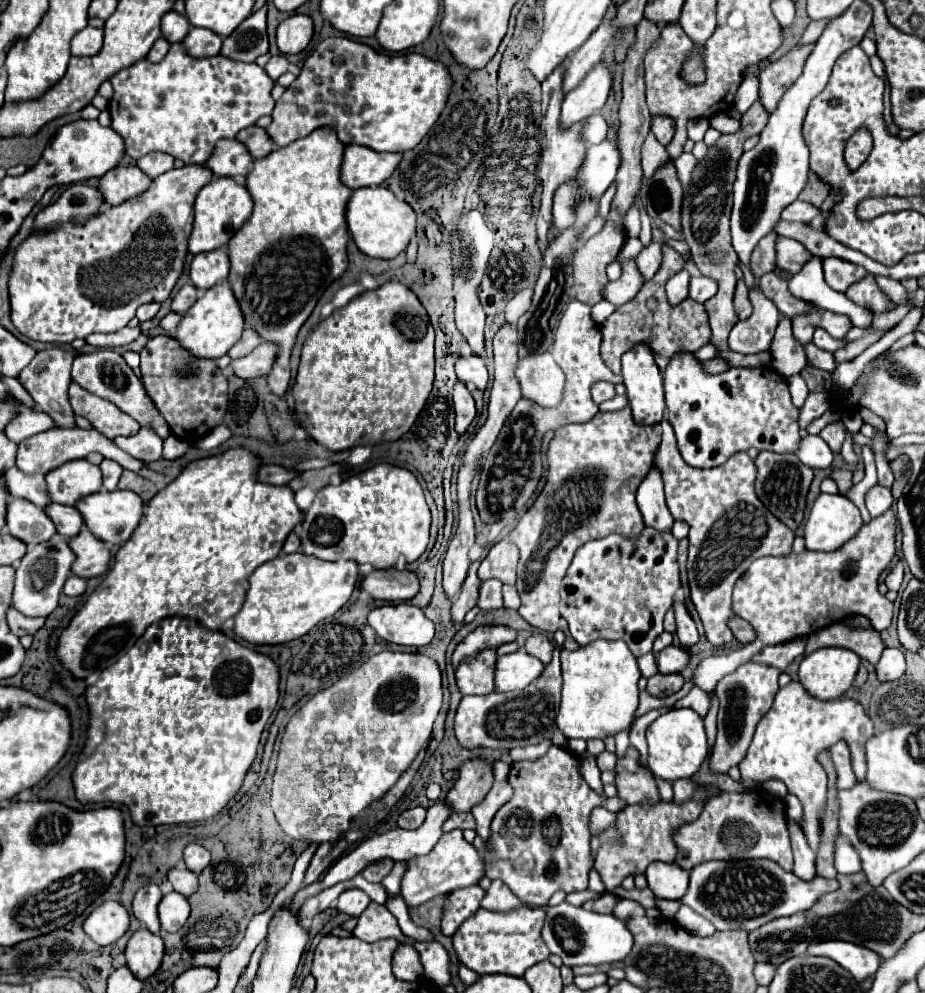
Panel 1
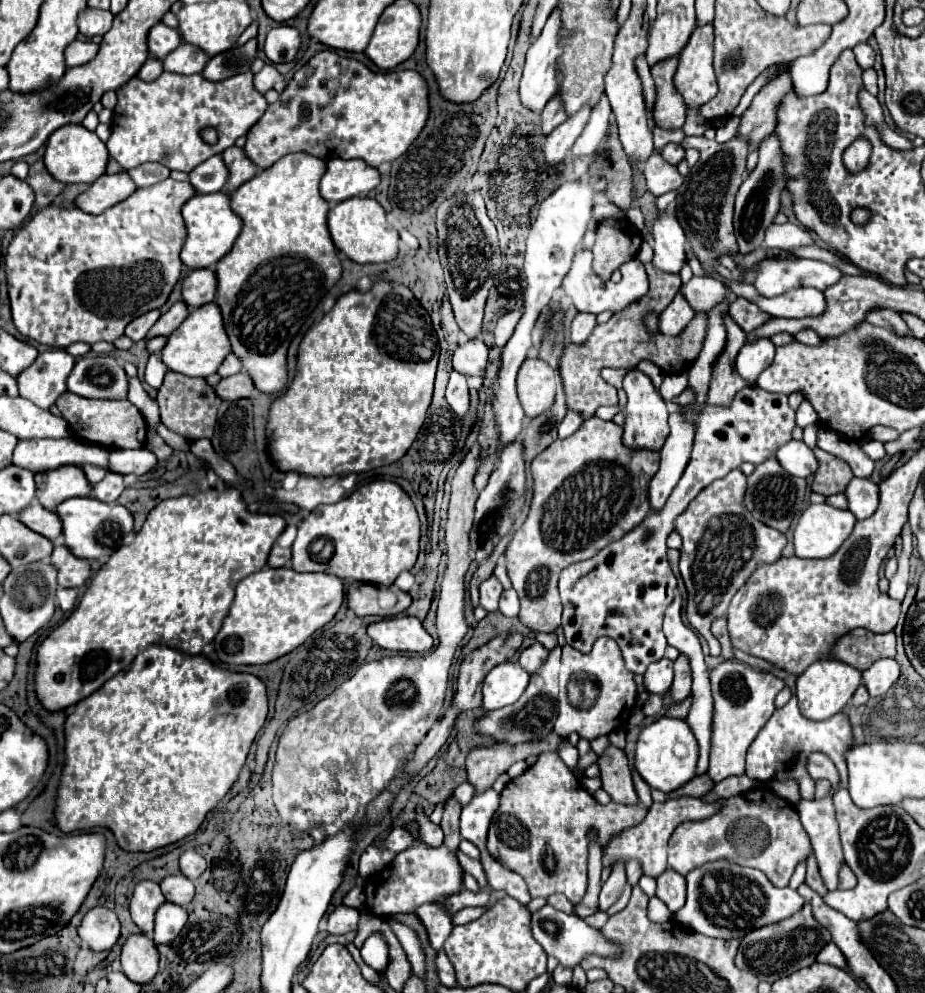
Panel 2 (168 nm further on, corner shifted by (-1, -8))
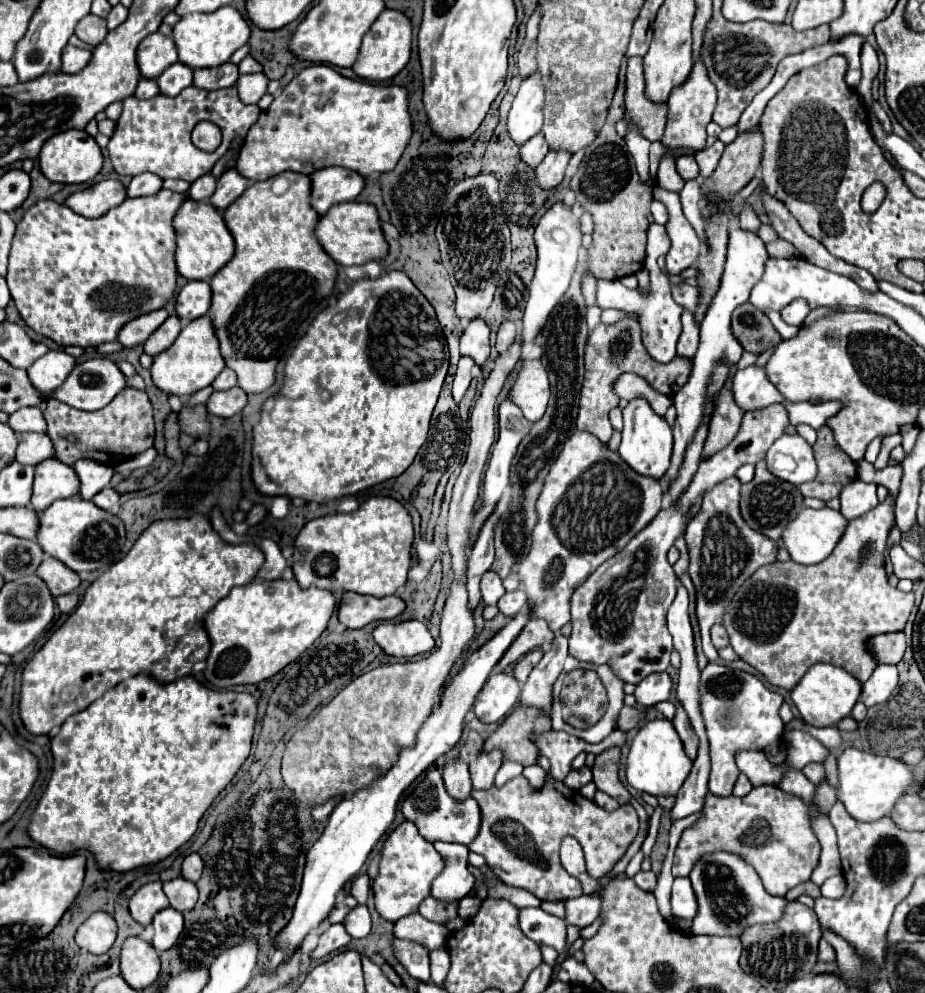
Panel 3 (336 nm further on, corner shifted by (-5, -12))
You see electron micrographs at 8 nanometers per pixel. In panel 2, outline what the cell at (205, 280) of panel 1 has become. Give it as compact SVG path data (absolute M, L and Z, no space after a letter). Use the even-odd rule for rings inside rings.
M191 270L191 274L183 280L183 302L187 302L189 308L199 308L203 304L209 304L215 300L217 292L217 278L213 270Z

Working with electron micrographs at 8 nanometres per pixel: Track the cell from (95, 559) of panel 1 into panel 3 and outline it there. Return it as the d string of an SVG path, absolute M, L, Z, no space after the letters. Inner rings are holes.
M47 556L41 562L41 566L37 568L37 574L47 582L53 596L71 594L81 584L81 578L77 572L69 570L67 566L63 566L63 562L59 562L57 558L51 558L51 556Z

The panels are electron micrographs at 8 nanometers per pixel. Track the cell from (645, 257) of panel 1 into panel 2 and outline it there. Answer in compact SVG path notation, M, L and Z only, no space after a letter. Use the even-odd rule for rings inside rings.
M663 212L653 222L653 266L663 272L679 272L683 268L683 256L687 250L687 238L677 222L675 212Z

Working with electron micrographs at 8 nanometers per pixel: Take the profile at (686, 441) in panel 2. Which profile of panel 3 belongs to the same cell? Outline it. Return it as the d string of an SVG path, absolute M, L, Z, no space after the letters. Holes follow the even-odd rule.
M733 228L729 232L729 250L727 250L727 262L725 262L725 272L721 278L721 286L717 290L717 294L713 296L705 318L701 320L700 325L700 340L695 360L693 360L693 370L691 376L687 380L687 384L675 394L673 402L677 408L677 420L673 424L673 438L675 438L675 446L673 446L673 456L671 456L671 466L665 472L665 476L661 478L665 484L665 494L669 490L669 484L677 478L679 468L683 464L685 458L685 450L691 444L691 440L695 438L697 430L701 428L701 424L705 422L705 401L709 380L713 369L721 362L739 362L741 354L743 354L743 346L739 344L739 340L733 336L731 330L731 314L737 306L745 304L749 300L749 292L751 288L759 282L759 278L763 276L763 268L765 262L769 260L767 248L763 244L763 240L755 234L749 234L741 228Z

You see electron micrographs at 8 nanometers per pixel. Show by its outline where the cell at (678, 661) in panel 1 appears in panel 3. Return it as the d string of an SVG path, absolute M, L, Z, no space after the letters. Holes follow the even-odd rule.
M667 672L649 674L643 682L637 684L637 690L635 690L637 704L645 706L645 708L653 706L657 702L669 700L669 694L671 694L671 678Z

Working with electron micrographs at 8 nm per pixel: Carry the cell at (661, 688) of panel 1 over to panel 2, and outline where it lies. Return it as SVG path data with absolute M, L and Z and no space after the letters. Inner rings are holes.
M651 694L649 702L643 706L643 714L645 714L647 718L649 718L649 716L655 716L655 714L659 714L661 706L663 706L663 696L659 696L659 694Z

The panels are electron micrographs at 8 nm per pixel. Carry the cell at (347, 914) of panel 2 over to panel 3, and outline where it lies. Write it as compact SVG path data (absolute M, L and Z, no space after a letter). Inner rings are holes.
M331 924L319 938L317 948L313 950L313 958L323 958L329 956L333 952L337 952L339 948L347 946L351 942L351 936L345 930L345 924Z

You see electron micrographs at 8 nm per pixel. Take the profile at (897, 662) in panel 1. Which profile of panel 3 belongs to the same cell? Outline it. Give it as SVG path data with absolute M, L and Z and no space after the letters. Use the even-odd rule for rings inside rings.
M879 664L875 668L875 672L871 674L871 678L863 684L863 692L861 692L861 700L865 702L865 706L875 706L885 702L891 692L897 688L899 684L899 672L897 666L891 664Z

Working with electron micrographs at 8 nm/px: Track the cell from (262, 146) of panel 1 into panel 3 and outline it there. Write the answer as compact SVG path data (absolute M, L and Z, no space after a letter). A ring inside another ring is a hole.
M229 168L225 170L221 176L219 176L219 182L217 182L217 190L215 194L209 198L209 202L219 208L219 210L225 210L235 198L239 198L245 190L249 188L249 180L245 176L241 176L237 172L237 168Z

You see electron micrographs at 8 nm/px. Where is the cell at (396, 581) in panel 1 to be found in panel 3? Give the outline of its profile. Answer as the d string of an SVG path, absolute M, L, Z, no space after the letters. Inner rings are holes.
M345 592L339 604L339 622L347 628L363 628L369 622L393 620L403 614L405 602L399 596L361 596L355 592Z

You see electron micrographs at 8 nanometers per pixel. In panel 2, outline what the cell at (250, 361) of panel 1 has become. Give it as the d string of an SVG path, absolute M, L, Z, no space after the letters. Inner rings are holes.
M239 372L235 376L229 376L229 378L223 378L217 386L215 386L215 394L221 398L221 400L241 400L241 398L249 398L253 394L255 386L253 386L253 380L247 372Z

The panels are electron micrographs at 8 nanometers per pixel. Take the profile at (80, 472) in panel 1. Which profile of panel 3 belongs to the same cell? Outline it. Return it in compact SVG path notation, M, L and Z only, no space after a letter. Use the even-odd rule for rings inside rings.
M45 460L35 466L35 484L31 506L37 512L49 508L55 500L79 496L79 476L59 460Z

